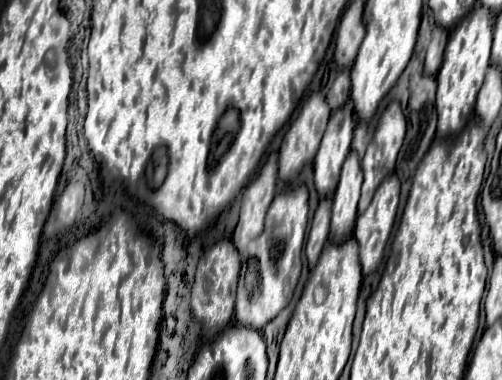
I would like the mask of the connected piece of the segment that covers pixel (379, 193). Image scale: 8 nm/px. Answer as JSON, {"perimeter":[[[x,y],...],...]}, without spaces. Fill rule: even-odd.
{"perimeter":[[[392,172],[384,178],[382,186],[378,186],[366,212],[360,214],[356,220],[354,238],[360,248],[360,264],[364,274],[376,270],[378,264],[382,262],[386,242],[394,228],[398,198],[400,198],[400,182],[396,172]]]}

